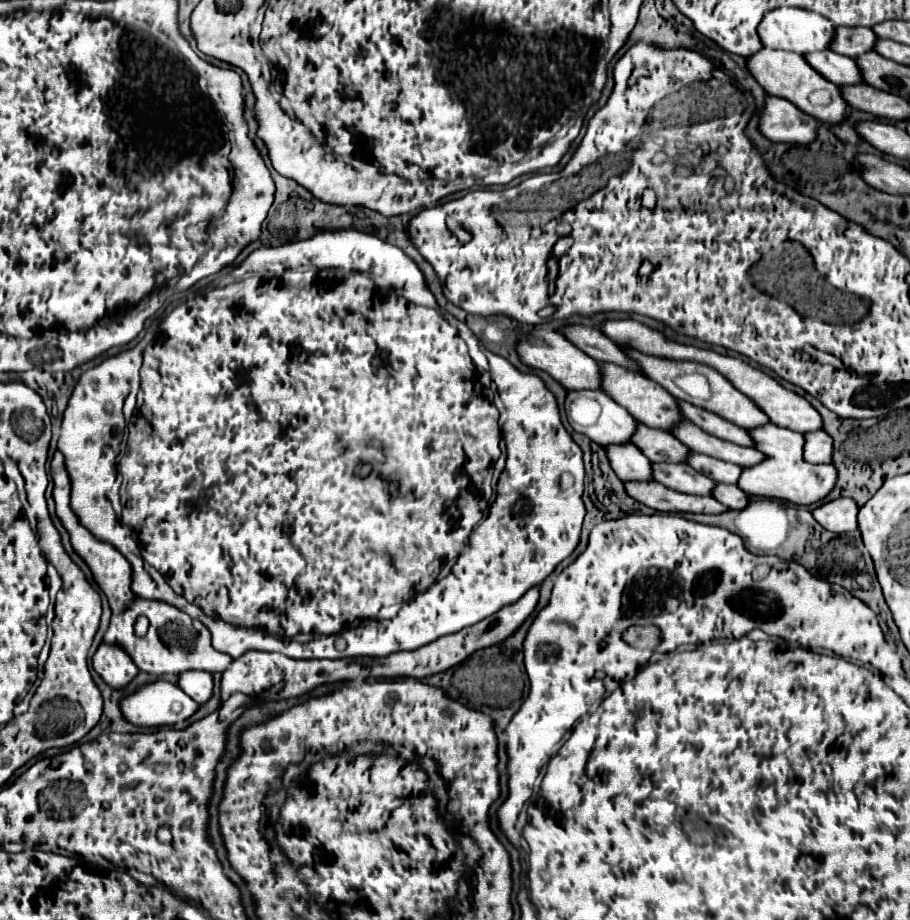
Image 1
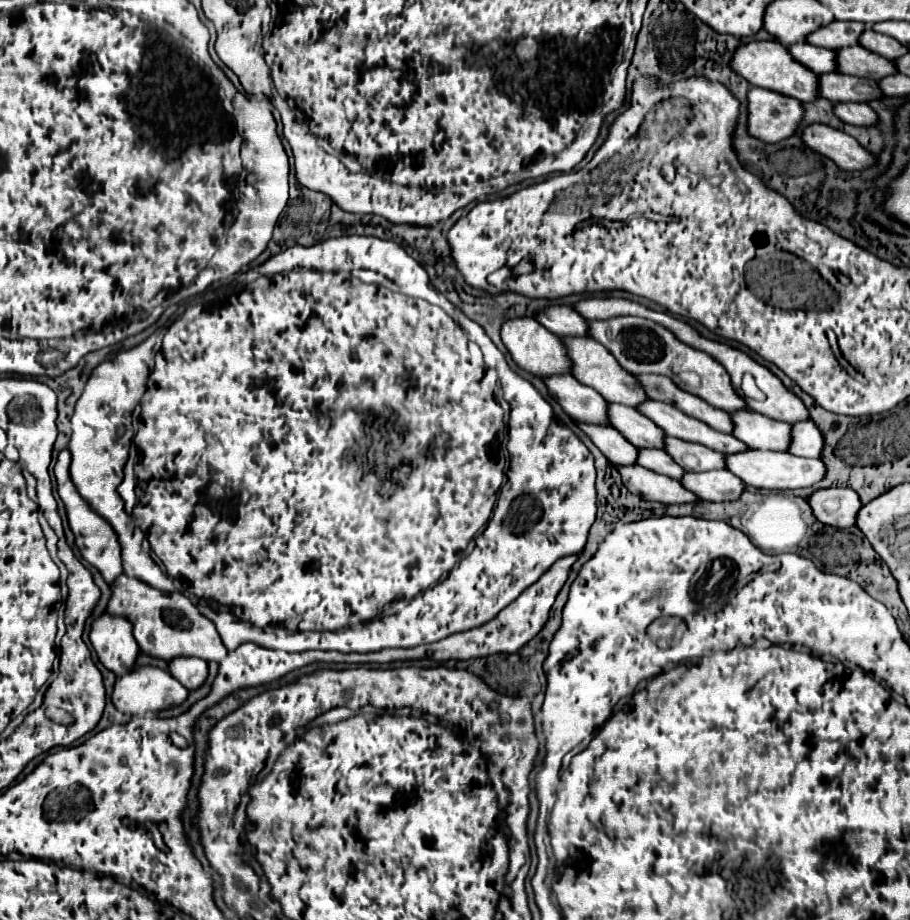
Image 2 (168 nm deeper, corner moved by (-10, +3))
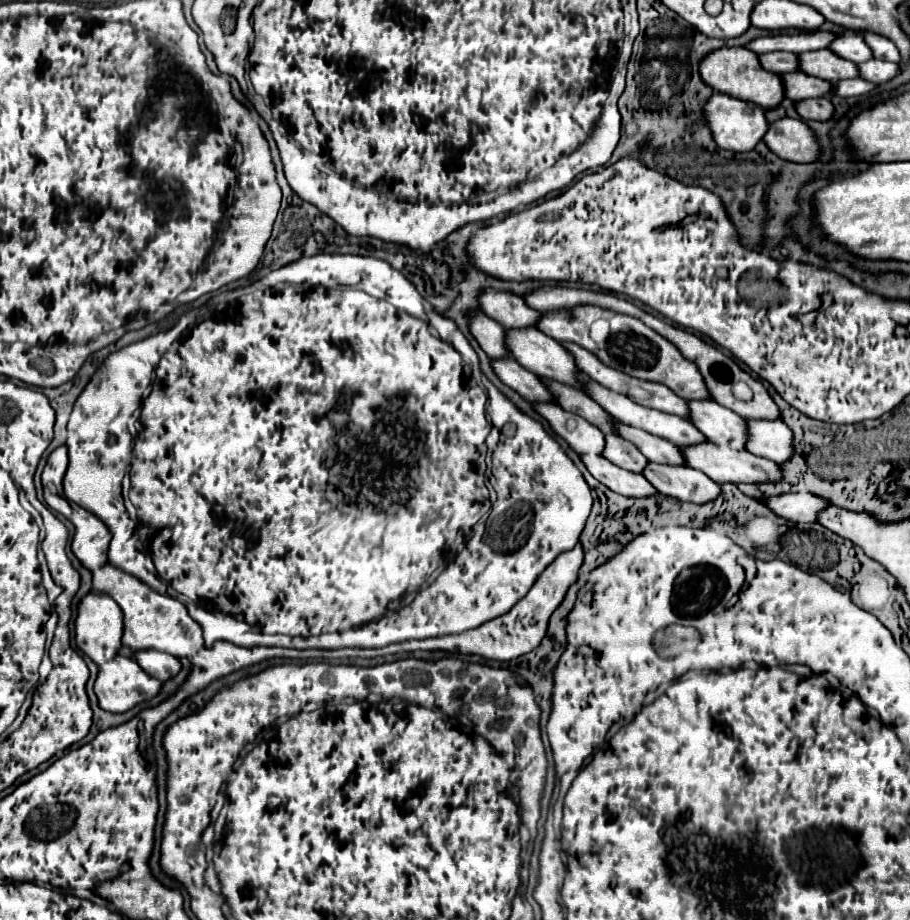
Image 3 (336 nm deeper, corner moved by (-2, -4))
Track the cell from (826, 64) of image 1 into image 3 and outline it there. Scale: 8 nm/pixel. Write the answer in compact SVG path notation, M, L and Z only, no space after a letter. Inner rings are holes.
M767 52L759 56L759 62L767 72L773 72L773 74L785 74L785 72L799 70L797 56L791 52Z

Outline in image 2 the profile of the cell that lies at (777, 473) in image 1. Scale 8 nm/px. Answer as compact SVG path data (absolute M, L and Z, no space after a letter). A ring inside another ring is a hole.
M749 449L747 453L727 455L727 469L735 473L739 479L743 479L745 485L753 485L757 489L773 489L773 491L811 487L817 485L827 475L827 467L821 459L805 459L791 453L755 451L755 449Z

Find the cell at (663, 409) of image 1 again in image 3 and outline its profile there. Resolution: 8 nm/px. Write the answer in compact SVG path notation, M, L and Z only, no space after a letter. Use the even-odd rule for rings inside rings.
M511 328L511 330L505 330L505 346L511 352L511 356L515 360L519 360L519 364L523 364L523 368L527 368L529 372L535 372L535 376L559 380L563 384L569 384L569 386L581 390L581 386L577 382L579 370L575 368L575 360L571 360L571 354L557 340L545 336L537 328Z

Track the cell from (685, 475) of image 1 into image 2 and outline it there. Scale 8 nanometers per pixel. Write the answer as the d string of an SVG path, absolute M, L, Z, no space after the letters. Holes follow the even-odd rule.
M641 449L637 463L659 473L659 475L667 475L667 477L677 479L677 481L681 481L685 475L685 469L681 465L677 465L673 461L673 457L665 451L659 451L659 449Z

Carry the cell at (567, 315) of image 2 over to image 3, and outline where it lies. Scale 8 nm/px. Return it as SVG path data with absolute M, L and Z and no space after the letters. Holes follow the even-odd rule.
M483 288L479 292L479 306L487 316L499 322L503 328L525 328L535 326L539 320L539 312L527 308L521 296L509 290Z

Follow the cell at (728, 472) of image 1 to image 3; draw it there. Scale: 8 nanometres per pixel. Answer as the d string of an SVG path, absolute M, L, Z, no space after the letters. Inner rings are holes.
M611 420L613 422L613 428L617 432L617 436L633 442L641 452L643 456L649 460L649 462L657 462L657 464L685 464L683 456L681 456L681 450L671 444L669 440L665 438L659 438L659 436L653 436L645 430L639 430L639 428L633 428L633 426L627 426L619 420Z

